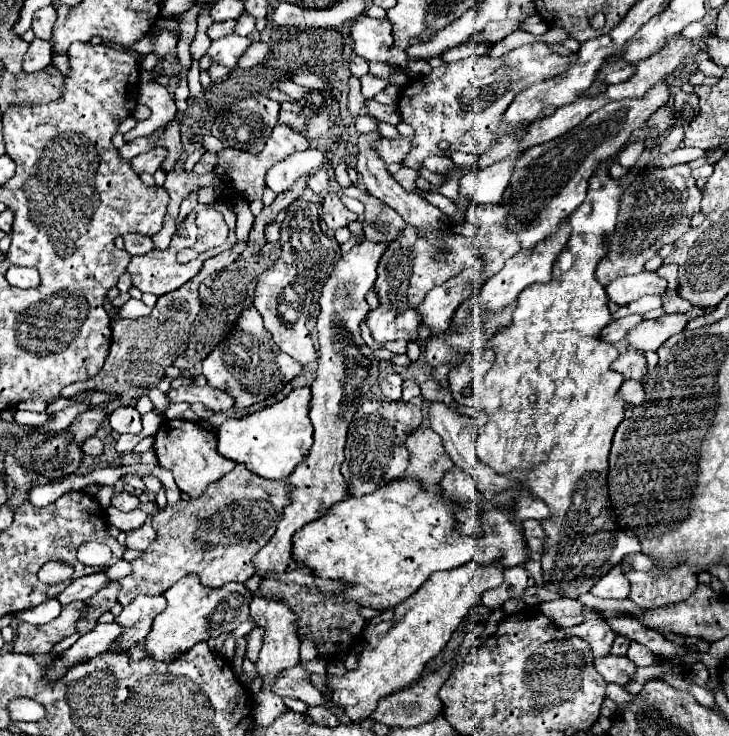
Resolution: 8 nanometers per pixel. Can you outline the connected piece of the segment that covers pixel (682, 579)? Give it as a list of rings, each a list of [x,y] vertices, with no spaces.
[[[634,553],[634,555],[624,557],[624,561],[622,561],[620,565],[622,565],[622,569],[624,569],[624,575],[626,575],[628,581],[630,581],[630,595],[628,595],[628,599],[634,601],[634,603],[636,603],[638,607],[642,607],[642,609],[670,607],[670,605],[676,605],[676,603],[680,603],[680,601],[686,601],[686,599],[694,593],[694,589],[696,589],[696,585],[698,585],[696,575],[692,575],[692,571],[686,569],[686,567],[676,567],[676,569],[672,569],[672,571],[660,575],[660,577],[650,575],[650,571],[654,569],[656,561],[652,561],[650,557],[644,557],[642,553]]]

